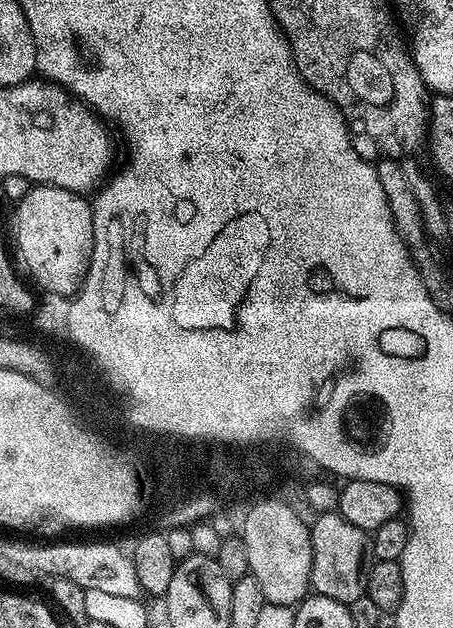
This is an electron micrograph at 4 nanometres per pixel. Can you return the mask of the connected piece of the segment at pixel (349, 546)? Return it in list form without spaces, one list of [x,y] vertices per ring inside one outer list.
[[[336,510],[318,514],[316,518],[317,520],[312,520],[309,529],[311,553],[313,554],[311,577],[309,578],[310,588],[318,595],[331,597],[331,601],[339,601],[348,605],[351,601],[355,601],[355,597],[365,594],[365,580],[367,578],[367,562],[365,563],[365,555],[367,559],[367,532],[355,525],[351,525],[351,521],[347,521]]]

